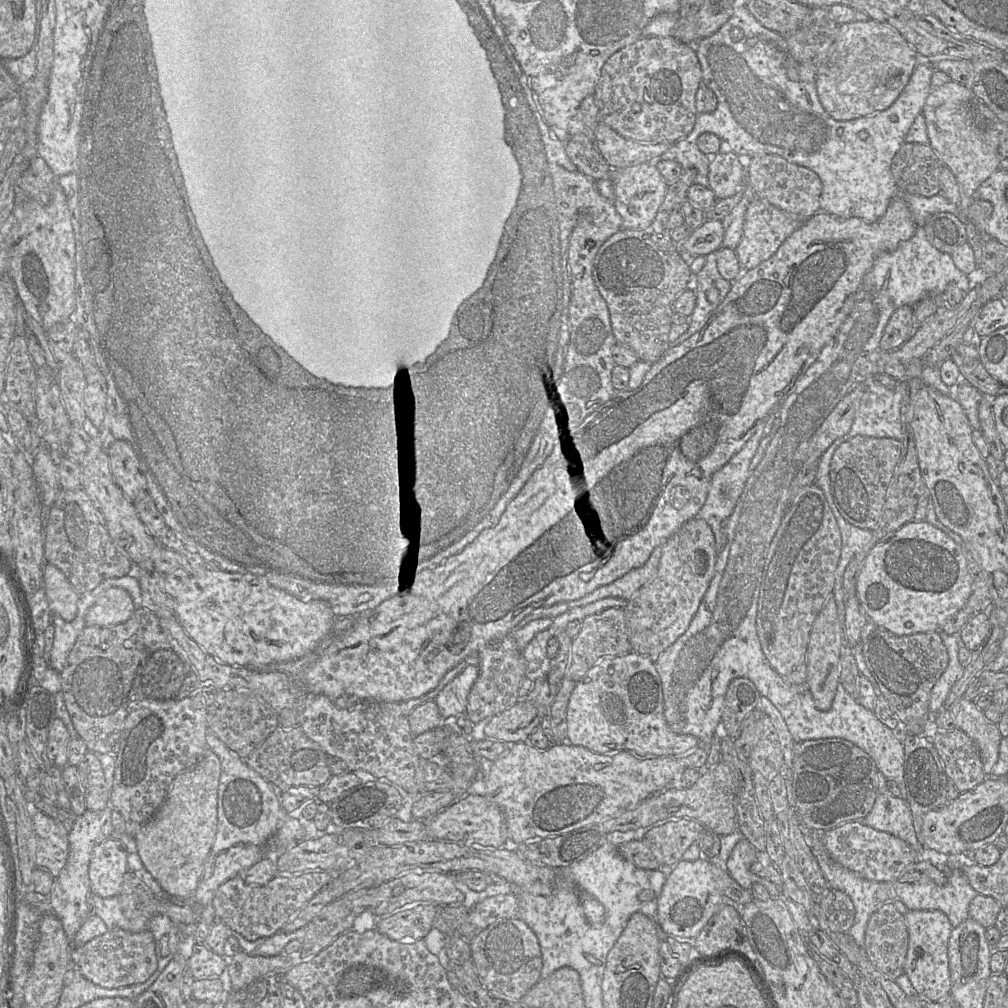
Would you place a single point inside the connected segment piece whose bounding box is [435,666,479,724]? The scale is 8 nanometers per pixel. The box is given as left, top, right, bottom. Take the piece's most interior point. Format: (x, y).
(452, 700)

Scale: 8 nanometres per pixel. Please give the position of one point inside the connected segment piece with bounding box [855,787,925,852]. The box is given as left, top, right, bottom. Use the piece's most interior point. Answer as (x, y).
(892, 814)

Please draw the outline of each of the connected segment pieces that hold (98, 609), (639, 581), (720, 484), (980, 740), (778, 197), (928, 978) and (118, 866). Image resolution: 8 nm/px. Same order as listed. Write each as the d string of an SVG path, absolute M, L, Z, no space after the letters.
M116 587L109 588L86 613L85 625L86 627L120 625L127 622L136 609L127 591Z
M658 546L652 551L648 560L641 567L627 572L612 583L601 586L580 599L562 603L567 603L569 608L574 608L608 597L629 600L656 574L661 554L662 547Z
M758 429L722 468L716 471L712 478L705 503L696 517L705 520L712 529L715 538L716 552L718 553L725 544L724 522L733 513L736 503L740 497L746 480L751 474L751 462L759 447L762 431Z
M962 697L947 707L951 712L956 728L964 731L977 745L987 775L999 757L999 745L1003 738L998 725L990 721L974 701Z
M776 154L755 156L747 161L748 183L757 198L796 216L800 220L807 220L820 211L819 200L822 183L814 171L791 163Z
M908 910L904 919L909 932L904 973L917 995L933 1002L939 1001L951 989L948 943L953 927L947 915L940 910Z
M120 839L97 844L89 867L92 893L104 898L119 896L128 871L128 852Z

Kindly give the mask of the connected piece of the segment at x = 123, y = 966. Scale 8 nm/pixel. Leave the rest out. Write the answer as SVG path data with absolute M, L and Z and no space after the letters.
M111 930L71 952L73 968L96 985L119 988L146 982L158 968L157 944L153 933Z

